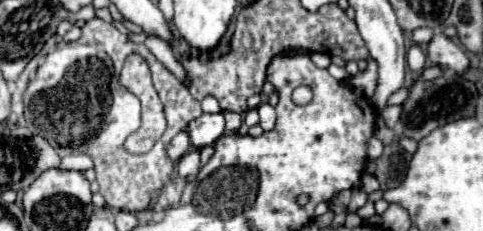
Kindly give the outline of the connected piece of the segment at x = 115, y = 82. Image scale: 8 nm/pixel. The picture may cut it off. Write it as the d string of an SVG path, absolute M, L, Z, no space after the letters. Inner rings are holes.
M97 17L87 21L82 28L73 25L61 43L54 42L53 36L49 38L16 81L23 82L20 93L27 89L27 127L35 135L45 137L61 157L67 153L89 153L95 161L99 193L109 207L125 211L143 211L149 207L151 195L161 191L173 175L173 161L165 157L165 147L173 135L203 113L199 101L191 97L187 87L175 87L175 75L167 71L143 43L131 41L111 23ZM131 51L147 51L155 89L161 103L165 103L165 117L169 123L163 139L159 139L145 155L131 155L123 147L125 139L141 127L139 99L119 83L121 63Z

